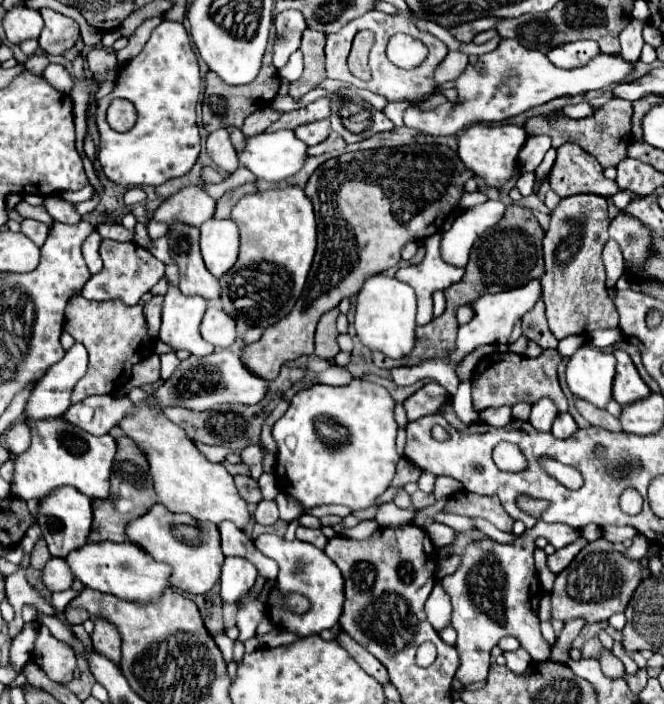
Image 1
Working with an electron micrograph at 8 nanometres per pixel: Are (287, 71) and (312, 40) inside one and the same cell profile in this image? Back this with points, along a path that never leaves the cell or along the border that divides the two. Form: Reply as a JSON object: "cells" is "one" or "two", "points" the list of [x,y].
{"cells":"two","points":[[290,83],[294,82],[295,80],[298,80],[301,77],[301,74],[304,70],[304,56],[300,49]]}

